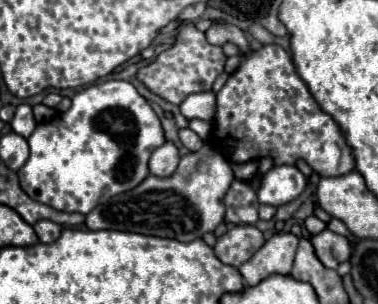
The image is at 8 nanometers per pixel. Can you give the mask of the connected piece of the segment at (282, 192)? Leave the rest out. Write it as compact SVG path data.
M273 166L261 180L261 188L257 190L259 204L283 206L303 192L307 186L307 178L299 172L297 166Z

